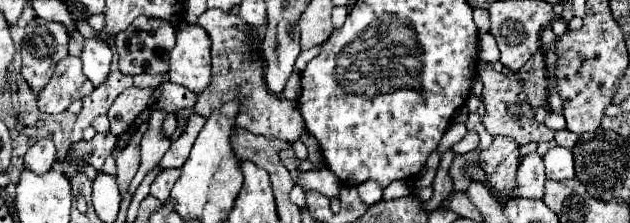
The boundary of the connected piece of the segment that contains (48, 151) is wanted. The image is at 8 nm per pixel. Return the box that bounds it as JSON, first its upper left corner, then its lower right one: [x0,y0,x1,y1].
[24,139,56,175]

